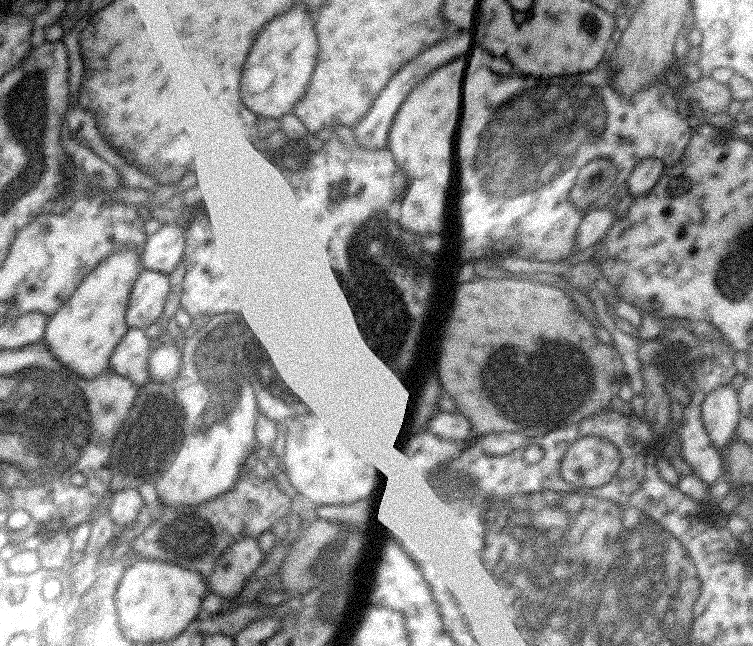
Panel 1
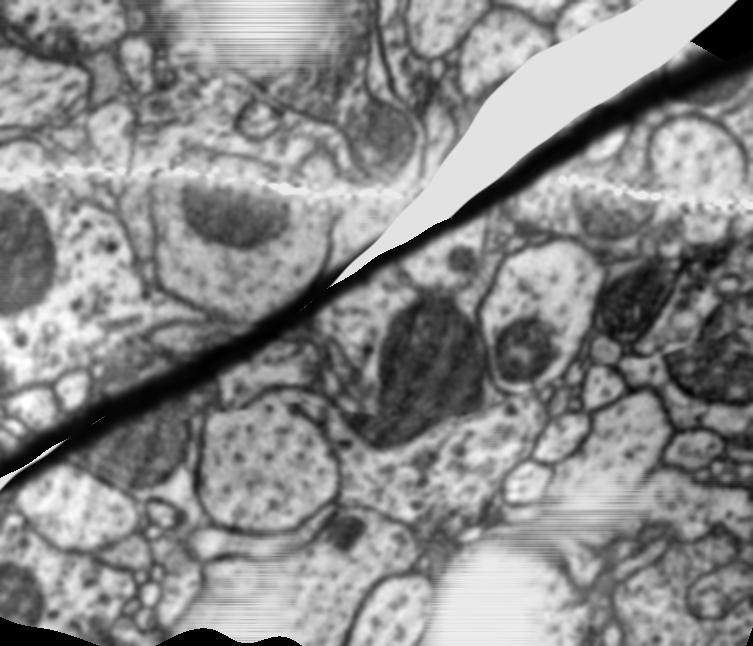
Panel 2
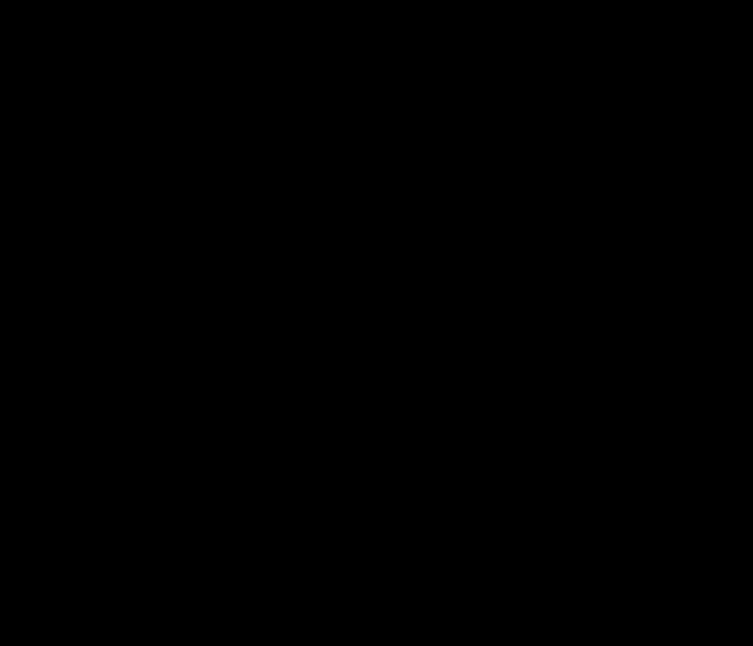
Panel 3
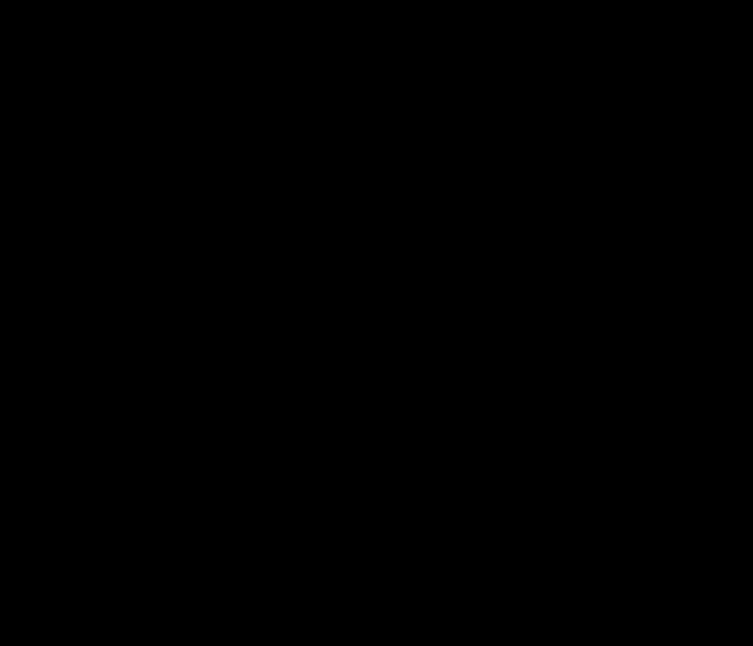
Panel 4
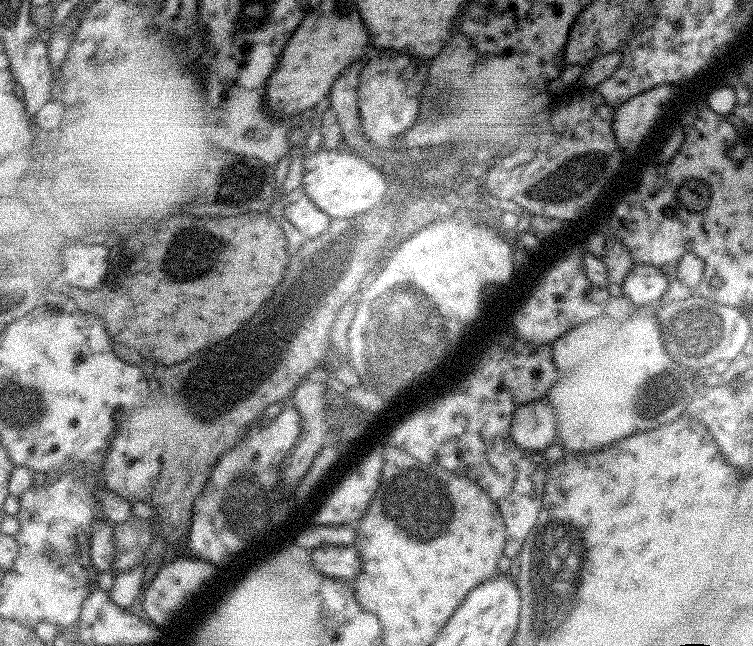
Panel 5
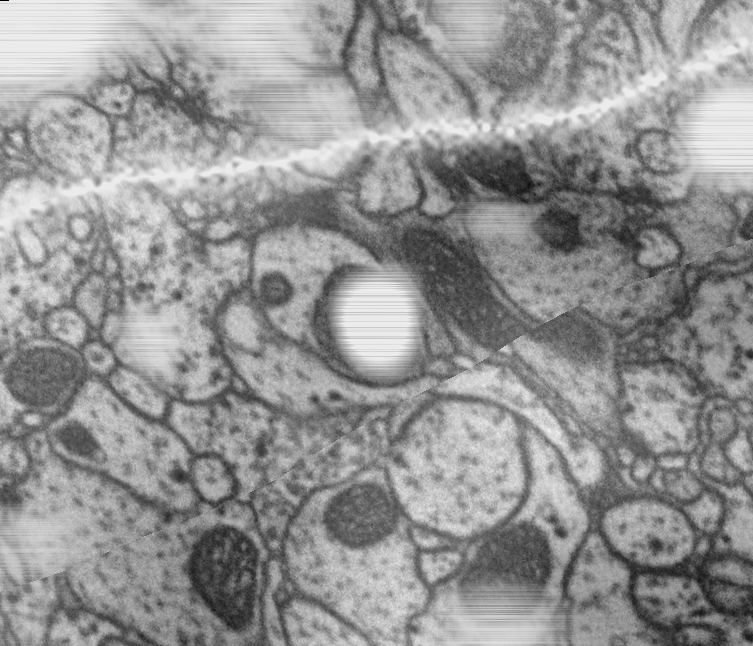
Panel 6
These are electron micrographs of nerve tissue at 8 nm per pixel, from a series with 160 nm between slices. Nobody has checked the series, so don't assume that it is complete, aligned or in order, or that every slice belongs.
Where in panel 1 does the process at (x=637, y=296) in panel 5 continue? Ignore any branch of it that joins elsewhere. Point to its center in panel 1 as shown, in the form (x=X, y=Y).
(x=130, y=359)

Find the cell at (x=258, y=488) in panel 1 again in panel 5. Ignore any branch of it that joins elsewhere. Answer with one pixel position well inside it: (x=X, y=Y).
(x=568, y=164)

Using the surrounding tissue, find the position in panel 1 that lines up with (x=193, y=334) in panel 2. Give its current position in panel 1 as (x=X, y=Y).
(x=521, y=261)

